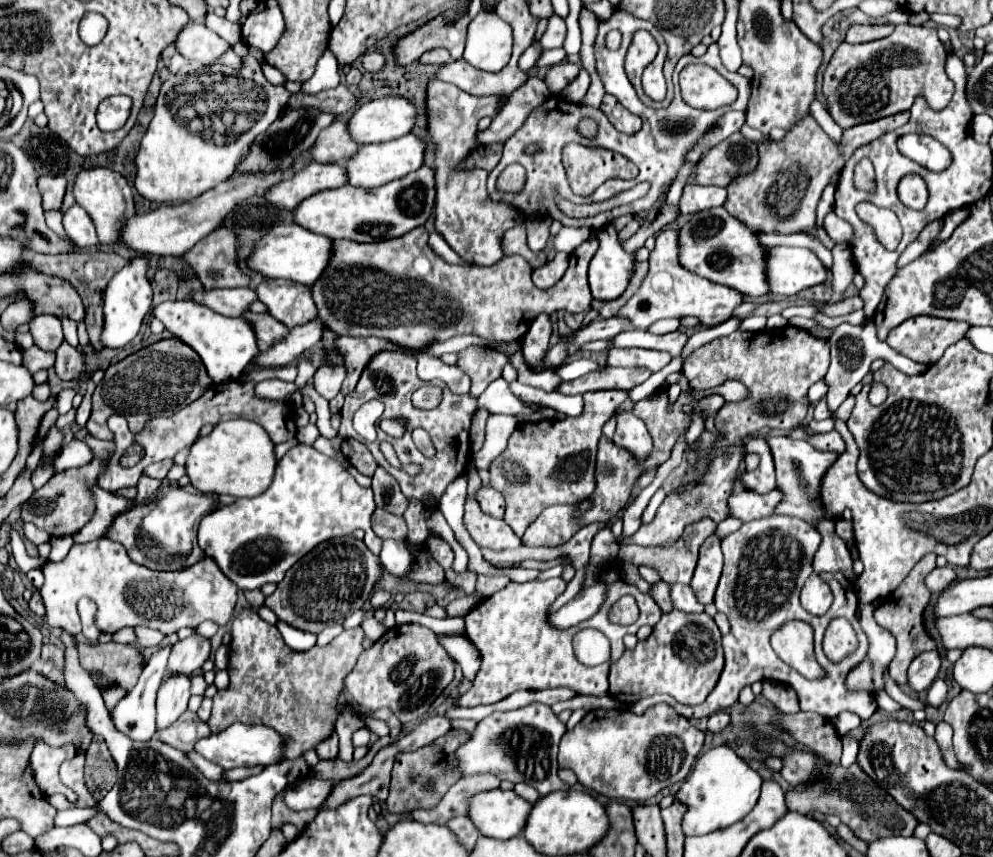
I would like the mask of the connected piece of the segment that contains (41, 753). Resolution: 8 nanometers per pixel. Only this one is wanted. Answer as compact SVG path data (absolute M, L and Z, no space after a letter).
M39 739L35 743L33 749L33 771L35 771L35 779L41 787L41 791L45 791L47 795L53 793L67 793L69 787L61 783L59 779L59 765L71 757L75 757L77 749L73 745L61 745L61 747L53 747L49 743L45 743L43 739Z

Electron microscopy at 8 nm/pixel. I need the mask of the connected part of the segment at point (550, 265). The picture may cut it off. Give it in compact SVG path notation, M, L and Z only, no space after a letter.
M557 253L555 259L548 261L539 269L533 270L533 285L541 291L547 291L549 287L553 287L563 277L563 273L567 271L567 263L569 263L569 255L567 253Z

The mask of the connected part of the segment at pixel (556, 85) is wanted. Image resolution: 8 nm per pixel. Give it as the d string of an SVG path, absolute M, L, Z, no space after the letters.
M563 61L563 63L557 63L553 67L549 67L547 71L547 87L551 93L559 93L565 85L569 85L577 73L579 73L579 65L575 63L569 63L569 61Z

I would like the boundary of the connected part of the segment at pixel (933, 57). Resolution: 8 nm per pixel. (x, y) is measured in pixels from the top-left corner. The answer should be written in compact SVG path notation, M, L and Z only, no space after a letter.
M897 25L895 31L885 39L875 39L869 43L841 43L829 61L823 73L823 93L827 97L827 109L837 125L843 129L869 123L881 117L889 117L895 113L909 111L917 97L927 101L927 107L933 111L941 111L947 107L949 99L953 97L953 81L945 73L945 57L947 51L943 43L937 39L937 31L931 27L917 27L917 25Z

